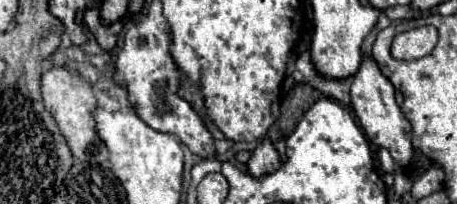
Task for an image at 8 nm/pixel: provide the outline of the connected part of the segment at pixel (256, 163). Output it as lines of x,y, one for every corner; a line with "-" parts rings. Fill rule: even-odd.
262,140
248,160
248,174
254,178
274,174
280,168
280,156
268,140

